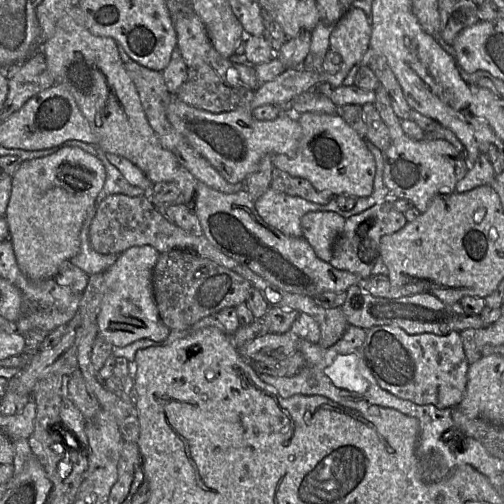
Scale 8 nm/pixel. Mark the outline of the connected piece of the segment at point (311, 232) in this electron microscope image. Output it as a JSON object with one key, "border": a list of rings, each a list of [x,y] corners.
{"border":[[[309,212],[301,218],[302,237],[324,262],[332,259],[332,248],[344,229],[346,219],[335,212]]]}

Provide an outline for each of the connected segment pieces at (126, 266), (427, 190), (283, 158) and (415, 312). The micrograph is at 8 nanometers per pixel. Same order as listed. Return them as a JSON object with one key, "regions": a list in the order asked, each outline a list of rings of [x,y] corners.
{"regions":[[[[150,245],[134,246],[119,254],[117,261],[102,272],[98,335],[114,347],[124,347],[140,339],[163,341],[171,331],[159,316],[153,291],[153,270],[159,255]]],[[[379,86],[375,90],[375,95],[376,98],[373,105],[378,111],[382,121],[388,127],[391,139],[390,146],[383,152],[384,184],[388,188],[391,198],[409,201],[413,207],[416,208],[420,214],[422,214],[427,210],[434,197],[446,196],[452,194],[455,191],[456,184],[465,176],[468,171],[466,153],[457,151],[452,144],[441,139],[426,137],[421,141],[413,140],[404,133],[401,127],[401,119],[399,119],[399,117],[395,114],[387,91],[383,87]]],[[[305,112],[295,115],[301,126],[301,139],[295,152],[278,154],[273,158],[273,167],[293,177],[304,178],[320,192],[333,196],[348,195],[355,198],[368,197],[373,192],[376,162],[360,137],[337,114]]],[[[359,284],[349,287],[341,309],[350,325],[368,330],[375,326],[397,326],[410,335],[432,333],[445,335],[452,331],[484,328],[479,315],[466,314],[458,303],[446,304],[430,293],[415,294],[398,299],[375,297]]]]}

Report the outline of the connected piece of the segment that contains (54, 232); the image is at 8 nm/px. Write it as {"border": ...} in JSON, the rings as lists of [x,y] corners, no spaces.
{"border":[[[76,146],[22,162],[12,177],[5,218],[18,267],[26,278],[33,282],[53,279],[61,263],[78,254],[82,226],[105,180],[101,160]]]}

